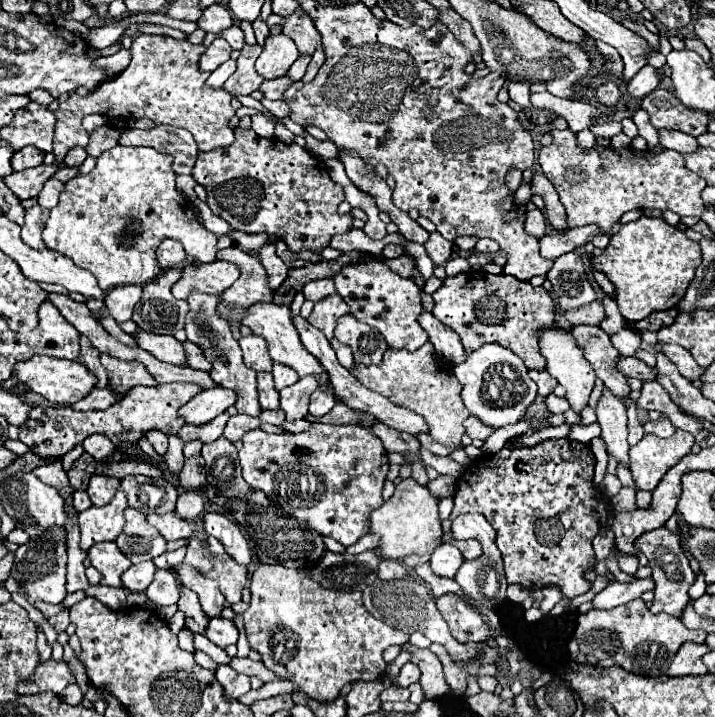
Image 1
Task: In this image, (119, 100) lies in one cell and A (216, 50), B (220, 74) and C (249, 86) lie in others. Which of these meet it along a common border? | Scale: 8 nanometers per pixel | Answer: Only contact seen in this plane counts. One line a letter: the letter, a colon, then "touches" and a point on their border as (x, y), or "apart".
A: touches (198, 63)
B: touches (210, 85)
C: touches (227, 92)

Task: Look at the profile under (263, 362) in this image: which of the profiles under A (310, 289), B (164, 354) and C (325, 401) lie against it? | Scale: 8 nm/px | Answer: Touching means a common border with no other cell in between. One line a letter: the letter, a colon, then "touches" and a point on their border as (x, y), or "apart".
A: apart
B: apart
C: apart

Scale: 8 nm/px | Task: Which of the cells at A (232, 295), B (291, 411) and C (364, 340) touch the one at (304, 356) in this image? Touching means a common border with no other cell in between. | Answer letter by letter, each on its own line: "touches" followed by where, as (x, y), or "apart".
A: touches (250, 306)
B: touches (313, 375)
C: apart

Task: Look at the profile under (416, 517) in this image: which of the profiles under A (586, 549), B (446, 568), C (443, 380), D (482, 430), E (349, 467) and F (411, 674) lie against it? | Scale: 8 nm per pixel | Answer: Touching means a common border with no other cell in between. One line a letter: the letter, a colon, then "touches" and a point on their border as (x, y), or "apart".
A: touches (442, 530)
B: touches (434, 549)
C: apart
D: apart
E: touches (370, 515)
F: apart

